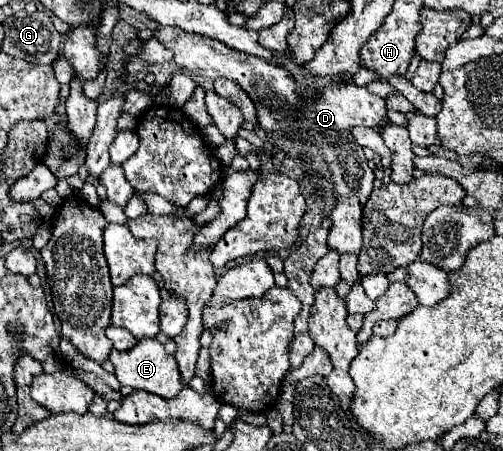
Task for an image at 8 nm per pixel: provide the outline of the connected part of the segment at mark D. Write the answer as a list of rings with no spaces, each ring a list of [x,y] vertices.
[[[158,26],[154,30],[154,38],[158,38],[166,48],[174,52],[174,62],[180,68],[210,80],[230,78],[238,82],[242,90],[252,98],[258,112],[258,122],[268,134],[276,136],[290,134],[298,140],[314,144],[324,152],[336,194],[336,206],[332,208],[330,214],[334,224],[328,236],[328,248],[334,248],[340,254],[344,252],[358,254],[362,248],[362,210],[374,190],[372,186],[374,172],[368,166],[368,160],[362,156],[364,154],[362,146],[352,138],[352,128],[363,126],[379,131],[384,123],[388,123],[384,98],[374,96],[366,88],[348,82],[330,80],[322,90],[316,90],[312,100],[302,102],[304,94],[298,90],[298,82],[282,66],[274,66],[262,58],[230,50],[218,40],[198,34],[188,34],[184,30],[178,30],[176,26]]]

